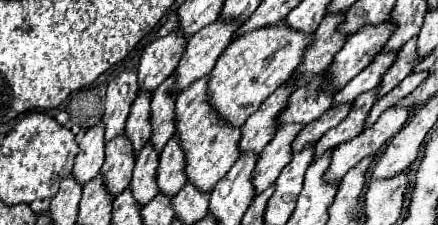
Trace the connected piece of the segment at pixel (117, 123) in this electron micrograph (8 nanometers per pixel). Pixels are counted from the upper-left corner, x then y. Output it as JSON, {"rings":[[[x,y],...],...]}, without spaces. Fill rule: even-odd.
{"rings":[[[125,71],[109,83],[107,99],[105,99],[105,113],[103,113],[105,143],[109,143],[111,139],[123,133],[129,107],[135,101],[137,93],[139,93],[139,83],[137,83],[135,71]]]}

